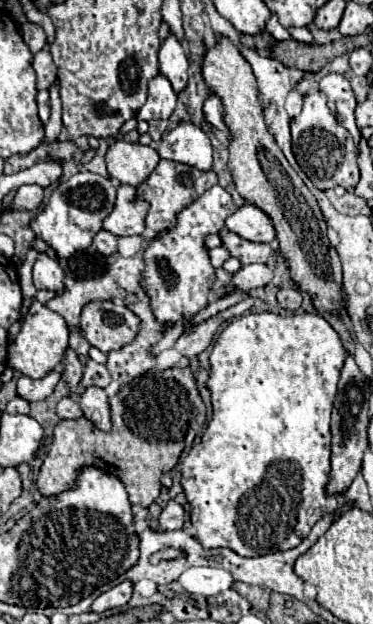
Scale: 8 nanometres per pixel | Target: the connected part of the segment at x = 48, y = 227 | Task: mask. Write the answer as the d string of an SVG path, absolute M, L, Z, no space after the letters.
M90 171L76 173L58 185L50 197L48 207L36 217L36 221L30 223L30 227L58 253L58 257L70 257L76 251L88 249L92 245L94 235L102 229L104 217L114 209L114 201L116 187L108 177L100 177Z

